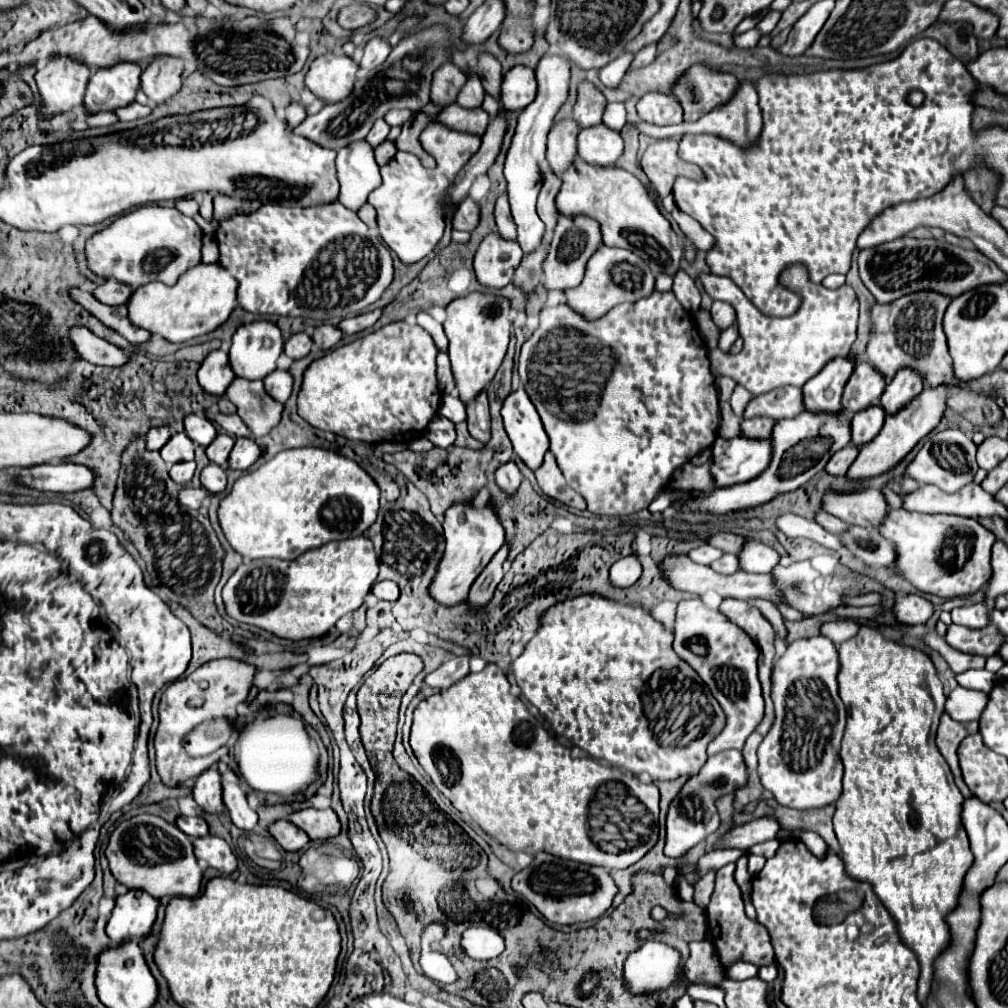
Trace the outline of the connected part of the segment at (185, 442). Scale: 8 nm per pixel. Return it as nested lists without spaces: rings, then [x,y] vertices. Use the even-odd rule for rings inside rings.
[[[184,432],[174,434],[172,440],[160,450],[160,454],[168,464],[190,462],[190,460],[194,460],[194,442]]]

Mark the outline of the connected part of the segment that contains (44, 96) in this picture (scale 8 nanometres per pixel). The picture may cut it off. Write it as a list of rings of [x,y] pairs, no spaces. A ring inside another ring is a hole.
[[[50,58],[44,66],[38,66],[34,80],[40,92],[38,116],[50,120],[56,114],[68,112],[82,104],[90,70],[68,58]]]

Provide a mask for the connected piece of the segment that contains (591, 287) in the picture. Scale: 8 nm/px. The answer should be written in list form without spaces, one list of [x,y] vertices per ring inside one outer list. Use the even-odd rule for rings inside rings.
[[[602,244],[598,252],[590,258],[580,286],[568,288],[564,294],[568,298],[566,304],[574,308],[574,312],[582,314],[584,320],[598,320],[602,314],[610,312],[610,308],[622,302],[646,298],[650,296],[650,292],[654,292],[654,274],[650,272],[648,264],[624,248],[610,248]]]

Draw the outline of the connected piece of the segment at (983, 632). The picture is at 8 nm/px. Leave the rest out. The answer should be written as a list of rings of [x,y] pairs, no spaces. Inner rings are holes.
[[[952,624],[948,628],[946,640],[950,646],[954,646],[960,652],[980,654],[986,658],[998,654],[998,648],[1006,642],[1006,638],[998,634],[998,628],[994,628],[994,624],[988,624],[986,628],[980,628],[980,630],[962,628],[958,624]]]

